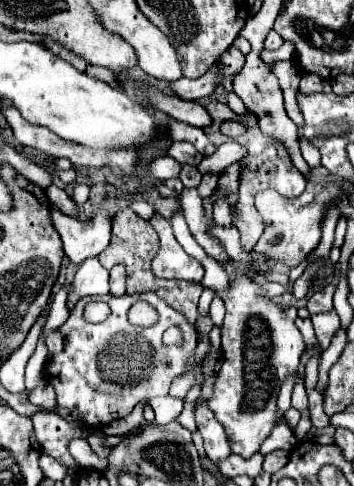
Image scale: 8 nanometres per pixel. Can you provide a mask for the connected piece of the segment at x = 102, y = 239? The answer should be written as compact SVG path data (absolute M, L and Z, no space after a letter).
M51 206L51 220L71 262L83 262L89 256L101 254L111 240L113 216L105 206L87 222L71 220L71 216L65 216L55 206Z

